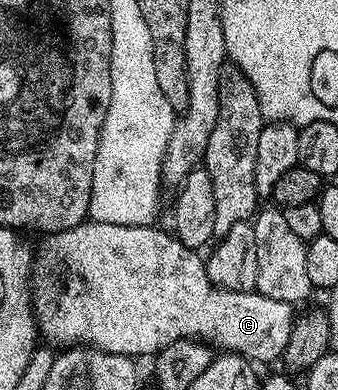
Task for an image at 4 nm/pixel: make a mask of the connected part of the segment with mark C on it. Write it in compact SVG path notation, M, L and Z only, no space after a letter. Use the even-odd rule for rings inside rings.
M86 220L72 230L58 232L60 238L52 234L52 242L43 239L43 252L35 255L32 270L32 306L40 316L51 310L56 313L56 331L52 334L51 345L76 348L83 344L136 360L139 354L155 356L178 340L195 338L217 351L240 354L256 364L272 362L275 358L277 361L290 340L293 303L283 298L262 296L259 292L230 292L218 288L210 280L205 259L197 251L186 248L186 244L176 239L175 233L156 229L155 225L123 226ZM50 250L72 254L56 281L48 274L46 253Z

